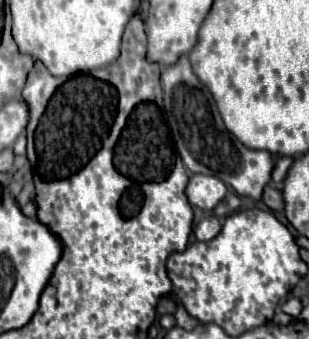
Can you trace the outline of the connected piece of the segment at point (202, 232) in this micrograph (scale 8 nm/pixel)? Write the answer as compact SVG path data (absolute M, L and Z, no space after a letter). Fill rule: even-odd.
M213 215L205 217L203 221L199 221L199 225L197 225L197 229L195 229L195 237L197 237L197 241L209 241L209 239L213 239L220 231L221 223L219 219Z

